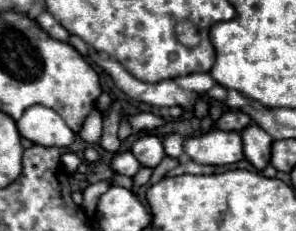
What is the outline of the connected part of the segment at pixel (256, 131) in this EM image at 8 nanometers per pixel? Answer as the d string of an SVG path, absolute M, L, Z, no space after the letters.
M249 125L247 129L241 131L241 135L243 135L243 151L247 161L257 171L263 171L271 163L273 139L259 125Z

